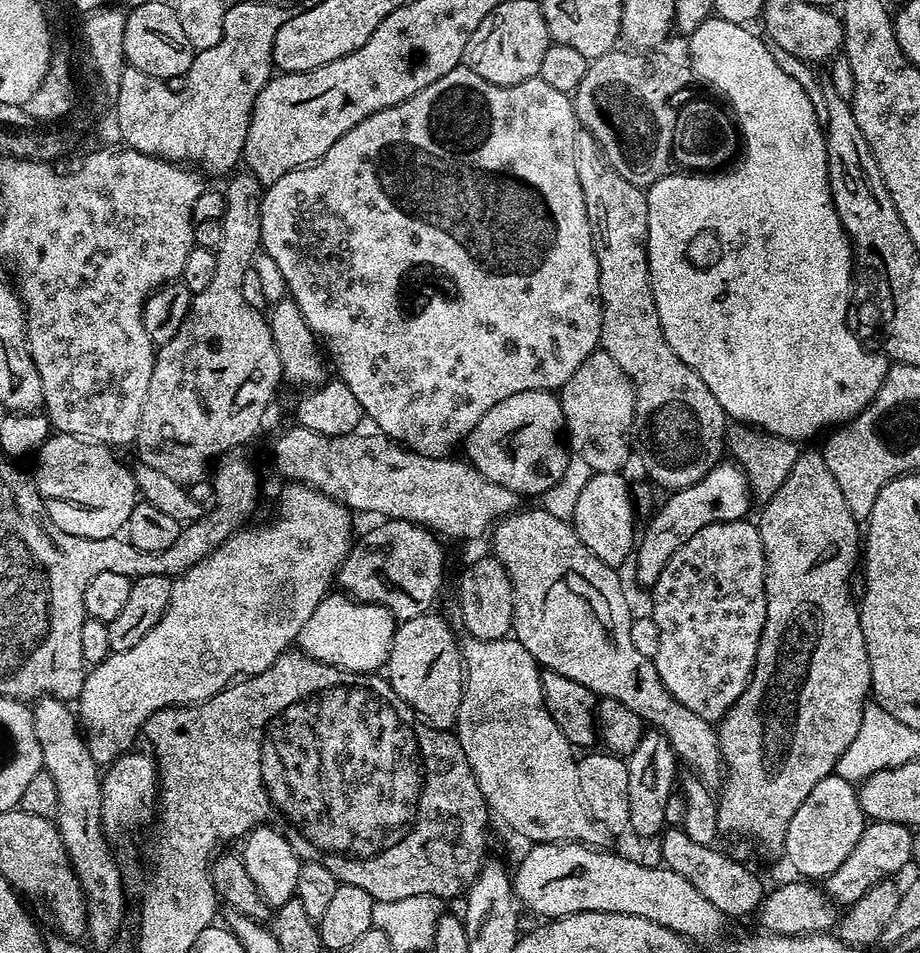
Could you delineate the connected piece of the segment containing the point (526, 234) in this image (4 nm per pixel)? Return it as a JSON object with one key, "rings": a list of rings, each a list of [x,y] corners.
{"rings":[[[461,66],[450,70],[450,74],[442,74],[438,82],[430,82],[426,90],[418,90],[406,102],[398,106],[390,106],[386,110],[378,110],[378,114],[370,114],[370,118],[362,118],[354,130],[346,130],[326,154],[322,154],[320,160],[315,160],[313,164],[308,164],[304,168],[290,170],[290,174],[282,174],[273,184],[267,185],[264,189],[264,200],[260,203],[260,242],[263,255],[274,258],[278,265],[278,270],[282,270],[282,278],[288,287],[287,295],[302,310],[302,318],[310,326],[310,330],[316,333],[326,349],[327,355],[336,363],[339,379],[344,381],[346,386],[350,386],[354,398],[362,406],[365,417],[377,424],[379,431],[387,436],[389,440],[395,440],[397,444],[403,444],[406,448],[422,454],[423,456],[448,456],[456,447],[463,445],[467,441],[470,430],[482,422],[482,414],[486,410],[498,406],[502,398],[510,398],[510,394],[522,394],[523,392],[552,392],[563,388],[564,383],[586,362],[586,358],[591,352],[597,351],[600,342],[600,331],[602,330],[602,310],[604,304],[600,301],[600,291],[598,290],[598,258],[594,254],[592,245],[592,235],[590,234],[590,222],[586,214],[586,202],[582,198],[582,186],[578,183],[578,169],[574,167],[574,134],[578,130],[578,121],[575,114],[573,97],[562,90],[554,90],[549,83],[537,78],[518,82],[514,86],[498,86],[486,82],[486,78],[478,78],[474,70],[466,66]]]}

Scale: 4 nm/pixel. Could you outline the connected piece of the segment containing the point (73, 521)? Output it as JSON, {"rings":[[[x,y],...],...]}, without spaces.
{"rings":[[[49,435],[48,441],[41,446],[39,452],[35,453],[34,479],[38,494],[54,526],[66,530],[66,534],[93,540],[117,535],[127,525],[130,510],[134,510],[134,506],[138,503],[136,474],[112,452],[115,451],[107,444],[92,444],[89,440],[80,440],[77,436]]]}

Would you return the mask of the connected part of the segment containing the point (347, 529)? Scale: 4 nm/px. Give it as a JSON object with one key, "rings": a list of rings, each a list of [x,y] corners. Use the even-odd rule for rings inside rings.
{"rings":[[[288,482],[283,486],[285,488],[280,492],[280,517],[277,520],[272,520],[269,524],[262,525],[261,528],[245,527],[227,540],[221,548],[214,550],[214,554],[202,558],[202,562],[198,562],[198,566],[194,566],[190,570],[186,570],[181,576],[175,577],[172,580],[172,593],[170,594],[168,608],[162,614],[159,622],[148,631],[146,638],[142,638],[142,642],[136,643],[135,646],[130,646],[130,650],[113,652],[102,663],[91,665],[87,669],[84,685],[78,697],[78,705],[80,704],[80,708],[78,707],[78,723],[84,733],[86,746],[96,764],[101,766],[113,764],[119,756],[133,751],[135,744],[132,743],[135,742],[136,736],[138,740],[146,718],[150,718],[150,714],[173,706],[201,704],[204,700],[209,700],[211,696],[221,692],[229,684],[241,678],[257,676],[259,672],[266,670],[280,657],[282,652],[287,652],[293,647],[297,634],[302,630],[302,626],[306,626],[310,614],[314,614],[318,602],[322,602],[324,597],[329,595],[331,588],[328,587],[333,587],[336,574],[339,572],[344,559],[348,557],[348,552],[354,543],[354,535],[352,536],[353,513],[345,504],[339,504],[334,498],[322,494],[309,484]]]}

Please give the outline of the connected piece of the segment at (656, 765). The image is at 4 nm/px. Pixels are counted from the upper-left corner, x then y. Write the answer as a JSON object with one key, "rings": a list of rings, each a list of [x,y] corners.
{"rings":[[[645,731],[638,746],[627,757],[628,773],[630,774],[630,818],[628,828],[646,838],[657,837],[665,827],[666,802],[674,795],[672,783],[677,783],[676,767],[678,761],[676,751],[670,746],[663,732]]]}

